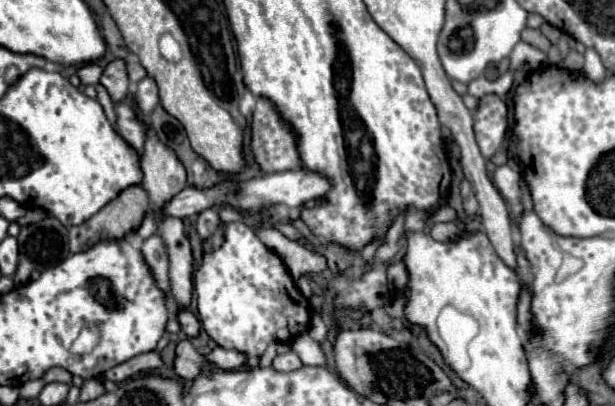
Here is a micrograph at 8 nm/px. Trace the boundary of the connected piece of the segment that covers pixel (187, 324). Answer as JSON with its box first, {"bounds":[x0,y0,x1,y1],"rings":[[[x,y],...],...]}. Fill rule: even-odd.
{"bounds":[177,308,199,336],"rings":[[[179,308],[179,312],[177,312],[177,322],[179,322],[181,330],[183,330],[187,336],[197,336],[197,332],[199,332],[199,320],[197,320],[187,308]]]}

